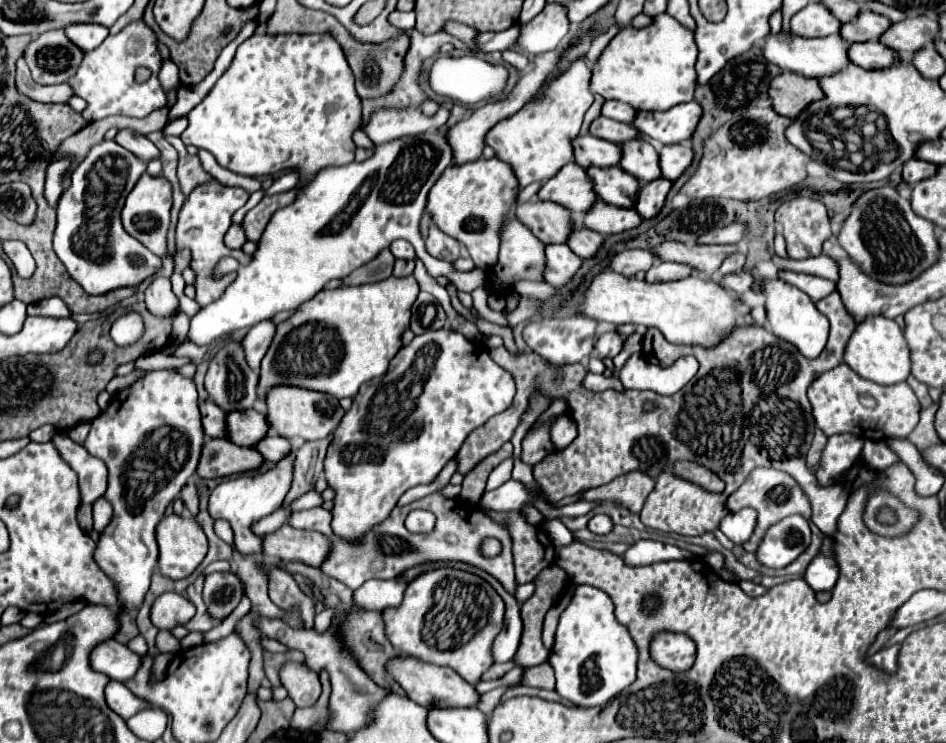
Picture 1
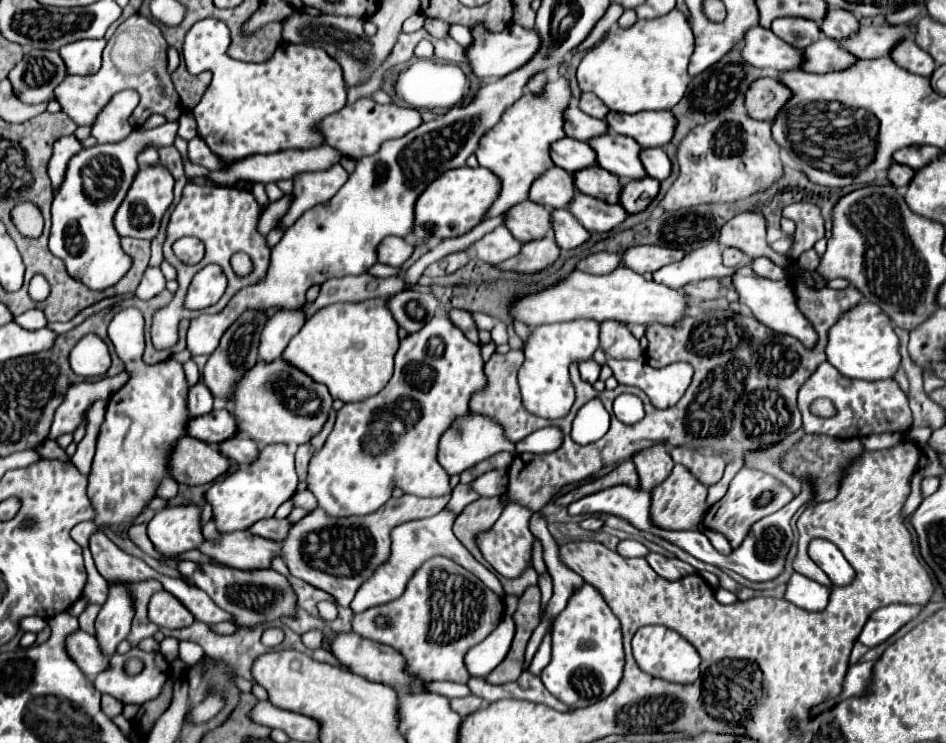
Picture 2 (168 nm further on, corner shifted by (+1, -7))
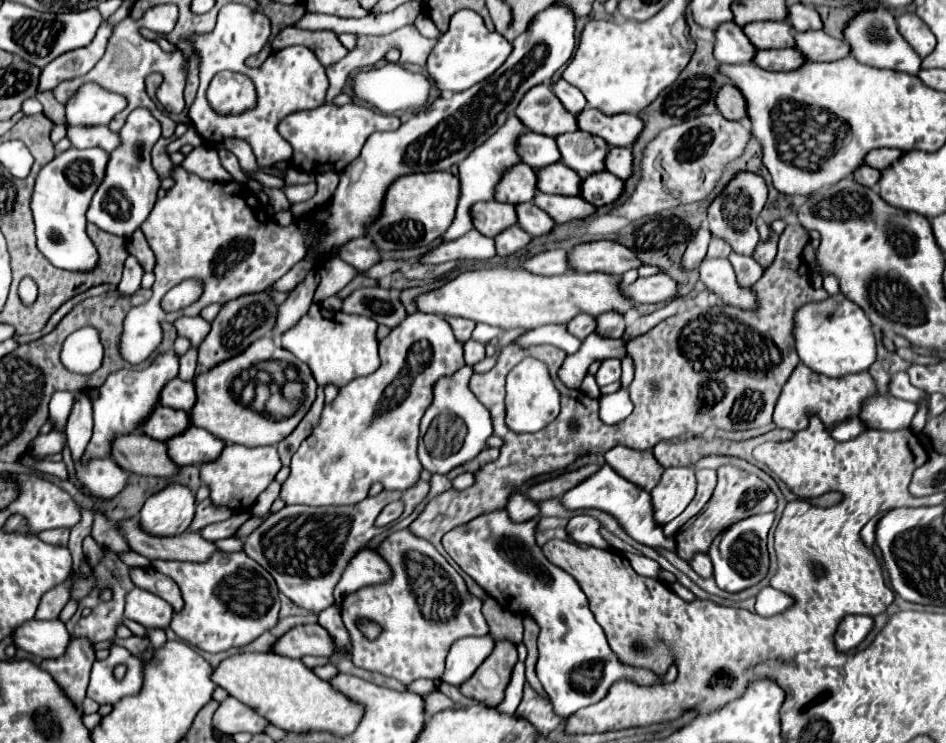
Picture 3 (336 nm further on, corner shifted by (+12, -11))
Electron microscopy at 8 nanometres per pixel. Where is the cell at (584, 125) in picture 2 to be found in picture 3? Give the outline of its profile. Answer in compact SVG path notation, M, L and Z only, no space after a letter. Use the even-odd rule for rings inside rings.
M537 84L537 88L531 88L523 96L515 114L531 132L551 138L579 130L577 118L565 110L561 100L551 92L547 84Z

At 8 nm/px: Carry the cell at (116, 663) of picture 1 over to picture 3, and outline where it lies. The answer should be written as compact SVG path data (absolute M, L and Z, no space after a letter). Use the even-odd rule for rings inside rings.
M29 620L13 634L15 646L41 658L61 658L71 642L71 634L59 620Z

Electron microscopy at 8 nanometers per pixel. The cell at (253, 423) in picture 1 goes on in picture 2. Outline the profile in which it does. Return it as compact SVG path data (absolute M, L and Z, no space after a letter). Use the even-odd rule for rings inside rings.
M214 410L208 416L190 416L188 418L188 436L202 440L206 444L220 444L226 438L236 434L234 416L228 410Z

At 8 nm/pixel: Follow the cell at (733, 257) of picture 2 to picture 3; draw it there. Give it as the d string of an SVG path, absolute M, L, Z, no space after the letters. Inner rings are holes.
M717 238L711 240L711 244L709 244L709 252L707 252L707 258L727 258L729 254L731 254L729 244L725 244L723 240L717 240Z

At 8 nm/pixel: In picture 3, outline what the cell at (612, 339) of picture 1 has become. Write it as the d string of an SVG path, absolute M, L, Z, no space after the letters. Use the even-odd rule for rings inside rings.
M607 312L605 316L597 318L595 332L601 338L621 338L625 332L625 320L623 316L617 316L617 312Z

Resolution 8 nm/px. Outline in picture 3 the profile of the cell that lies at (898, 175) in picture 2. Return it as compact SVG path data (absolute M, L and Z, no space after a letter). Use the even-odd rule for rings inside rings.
M863 164L863 166L855 172L855 180L857 180L859 184L869 186L869 188L873 188L879 178L881 178L881 172L875 170L875 168L871 168L871 166L867 166L867 164Z

